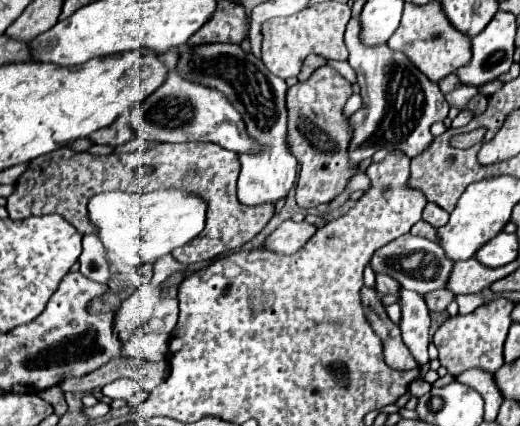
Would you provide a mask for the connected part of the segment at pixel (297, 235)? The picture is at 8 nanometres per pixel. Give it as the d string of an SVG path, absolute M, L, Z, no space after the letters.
M287 220L283 222L265 242L263 246L267 250L279 252L279 254L293 254L297 250L301 250L301 246L305 246L305 242L309 242L309 238L317 232L315 226L307 224L307 222L293 222Z

